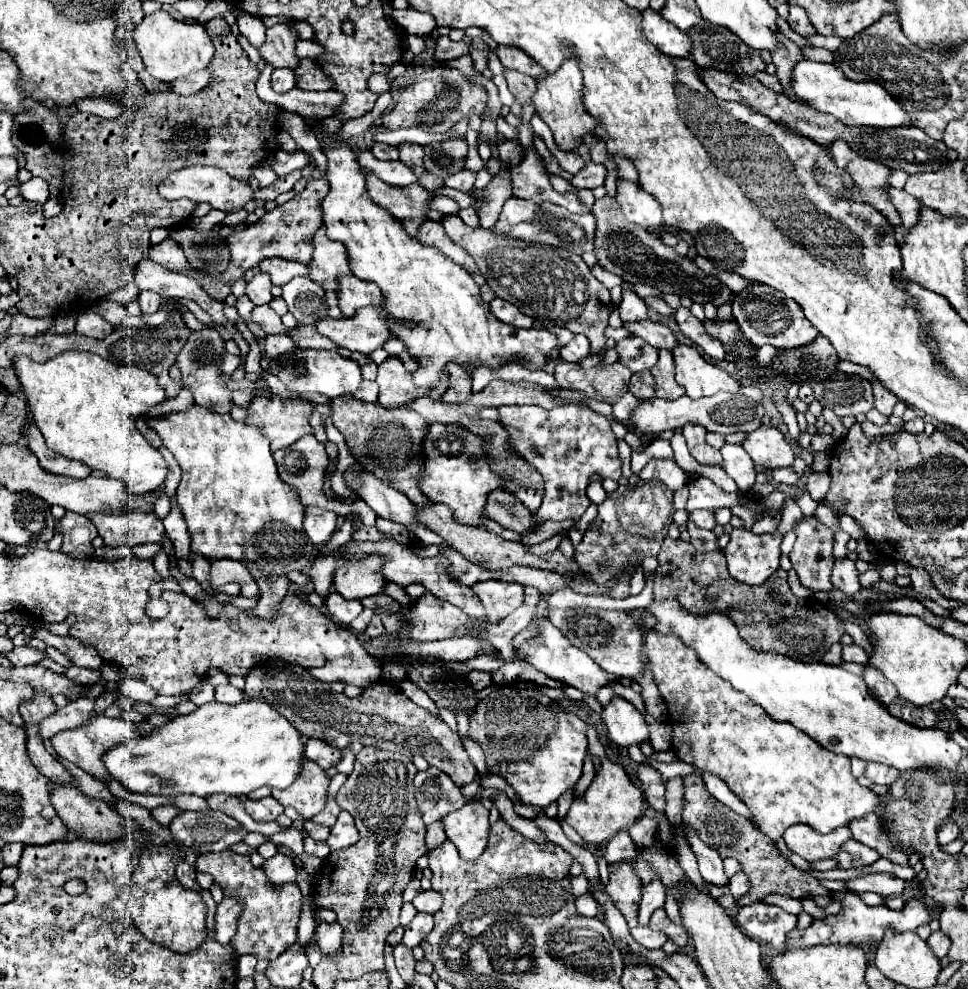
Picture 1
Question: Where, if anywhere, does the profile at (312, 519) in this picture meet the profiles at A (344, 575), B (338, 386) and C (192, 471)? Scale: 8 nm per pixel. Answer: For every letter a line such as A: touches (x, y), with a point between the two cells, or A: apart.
A: apart
B: apart
C: touches (305, 532)

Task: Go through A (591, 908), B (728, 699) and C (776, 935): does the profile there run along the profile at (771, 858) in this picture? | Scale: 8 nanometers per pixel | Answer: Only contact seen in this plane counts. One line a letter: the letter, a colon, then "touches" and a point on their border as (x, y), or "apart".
A: apart
B: touches (764, 833)
C: touches (749, 904)

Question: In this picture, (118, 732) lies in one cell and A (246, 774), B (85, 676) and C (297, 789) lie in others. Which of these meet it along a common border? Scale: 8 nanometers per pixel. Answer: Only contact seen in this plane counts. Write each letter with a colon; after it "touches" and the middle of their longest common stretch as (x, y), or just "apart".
A: touches (109, 749)
B: apart
C: apart

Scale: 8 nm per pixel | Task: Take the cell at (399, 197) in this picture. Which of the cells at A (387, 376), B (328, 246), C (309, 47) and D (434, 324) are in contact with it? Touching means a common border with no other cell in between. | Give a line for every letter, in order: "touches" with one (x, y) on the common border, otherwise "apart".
A: apart
B: apart
C: apart
D: touches (383, 207)

